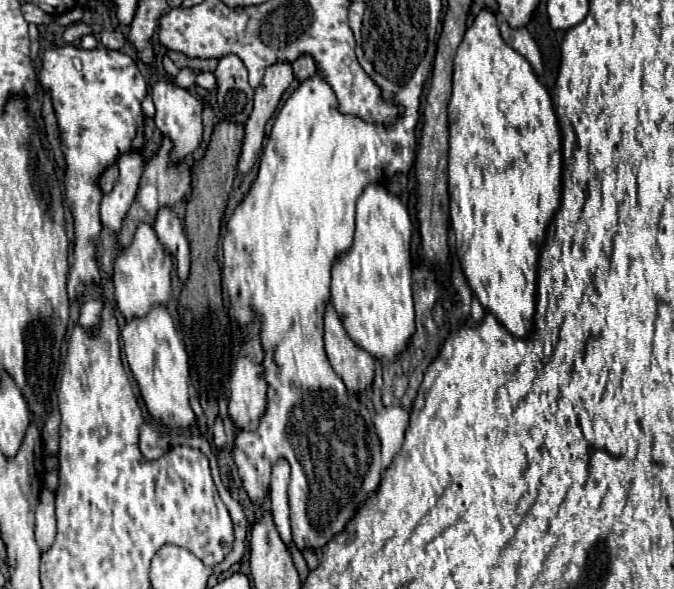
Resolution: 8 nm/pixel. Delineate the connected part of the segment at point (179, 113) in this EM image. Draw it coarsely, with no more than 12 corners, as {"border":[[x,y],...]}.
{"border":[[172,81],[152,87],[156,127],[182,159],[202,141],[202,103]]}

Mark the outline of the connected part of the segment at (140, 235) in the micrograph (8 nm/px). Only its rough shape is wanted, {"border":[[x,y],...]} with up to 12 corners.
{"border":[[140,223],[114,263],[116,307],[144,317],[170,299],[172,259]]}

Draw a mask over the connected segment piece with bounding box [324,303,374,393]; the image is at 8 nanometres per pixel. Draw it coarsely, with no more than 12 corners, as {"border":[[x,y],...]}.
{"border":[[332,303],[324,315],[328,361],[352,393],[374,381],[374,359],[354,345]]}

